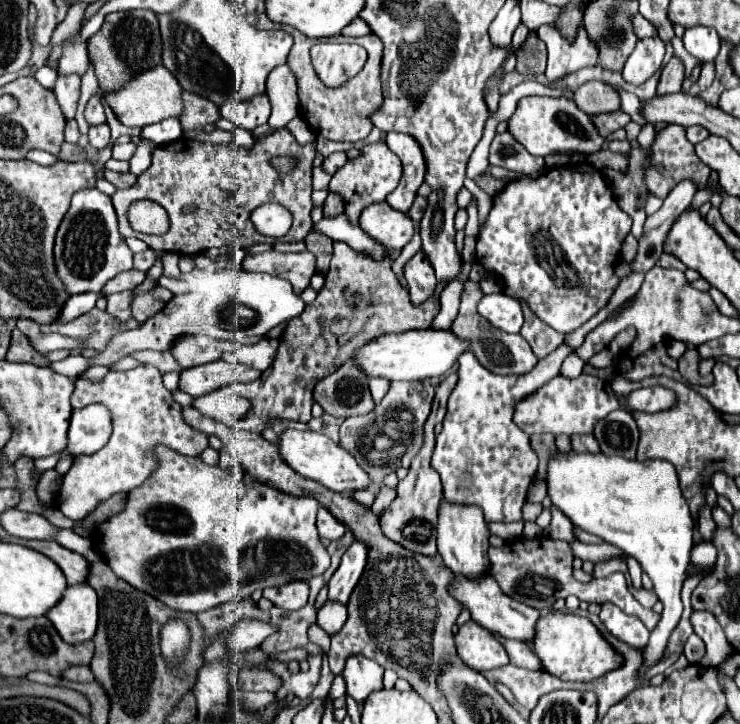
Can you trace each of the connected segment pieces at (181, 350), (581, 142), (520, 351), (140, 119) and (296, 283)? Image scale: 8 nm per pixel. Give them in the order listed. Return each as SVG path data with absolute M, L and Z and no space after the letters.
M204 334L180 336L180 340L176 340L176 344L172 344L170 348L170 352L180 362L182 368L192 368L220 360L226 352L232 350L234 350L234 340L214 340Z
M528 96L518 102L518 108L514 116L508 120L508 132L534 156L548 156L548 154L594 154L600 152L604 146L604 136L596 132L596 126L592 124L592 118L582 112L574 100L568 100L566 96L560 98L536 98Z
M466 278L462 284L464 284L464 290L460 296L458 316L450 326L452 334L460 336L462 340L468 340L468 344L472 344L472 354L478 358L478 362L494 374L526 374L526 372L530 372L538 360L532 354L528 342L520 334L510 336L506 332L500 332L498 328L492 328L492 324L488 324L488 320L480 320L480 314L476 312L476 304L480 302L480 296L484 296L484 292L482 292L480 284L470 278Z
M156 66L152 70L142 72L140 76L130 80L120 92L104 94L104 100L110 104L110 108L114 110L116 118L124 126L144 128L148 124L156 124L156 122L162 122L166 118L180 118L182 112L184 112L182 90L178 86L178 80L164 66Z
M308 250L304 252L262 252L248 254L242 262L242 270L248 272L266 272L272 276L286 278L296 294L302 294L306 286L310 286L310 278L316 274L316 258Z

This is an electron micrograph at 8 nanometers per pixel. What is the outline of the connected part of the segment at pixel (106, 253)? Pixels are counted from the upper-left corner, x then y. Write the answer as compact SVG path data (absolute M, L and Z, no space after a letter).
M86 188L72 196L72 206L56 234L54 260L56 274L60 276L68 294L100 292L118 272L132 268L132 254L118 232L118 220L110 196L102 194L98 188Z

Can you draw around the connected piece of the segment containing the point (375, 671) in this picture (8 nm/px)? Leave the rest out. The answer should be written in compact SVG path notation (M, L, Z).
M360 654L348 658L342 676L346 678L346 694L352 696L358 704L364 704L364 700L372 692L378 692L384 688L382 684L384 668Z

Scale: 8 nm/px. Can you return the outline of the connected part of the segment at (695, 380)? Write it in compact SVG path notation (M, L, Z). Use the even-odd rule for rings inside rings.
M696 348L684 352L684 356L678 360L678 368L680 368L682 378L688 384L702 384L702 386L704 384L712 384L712 380L714 380L712 374L708 374L708 376L700 376L698 374L698 360L700 360L700 356L698 356Z

